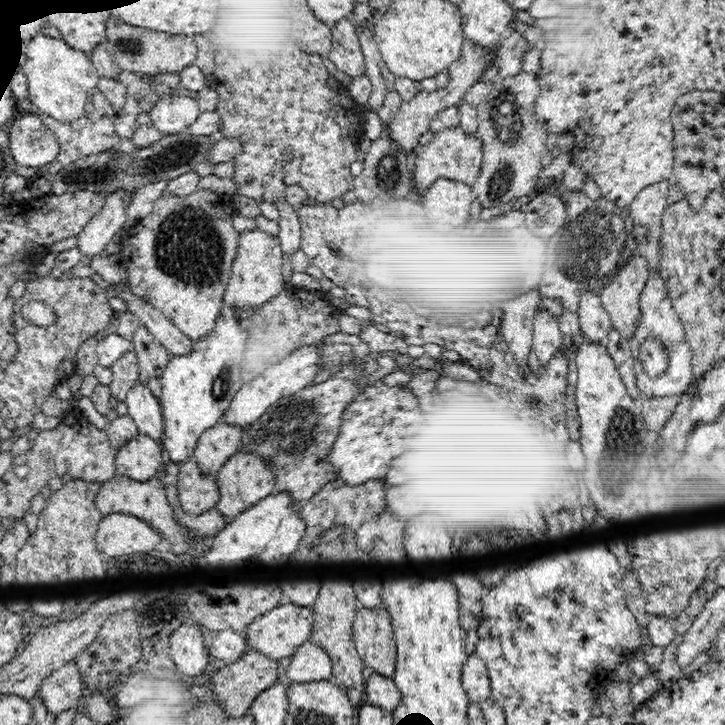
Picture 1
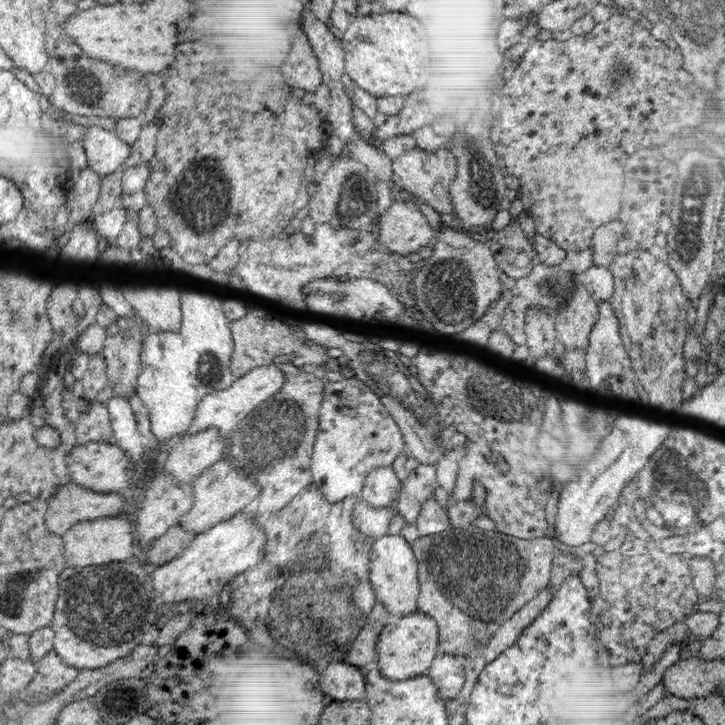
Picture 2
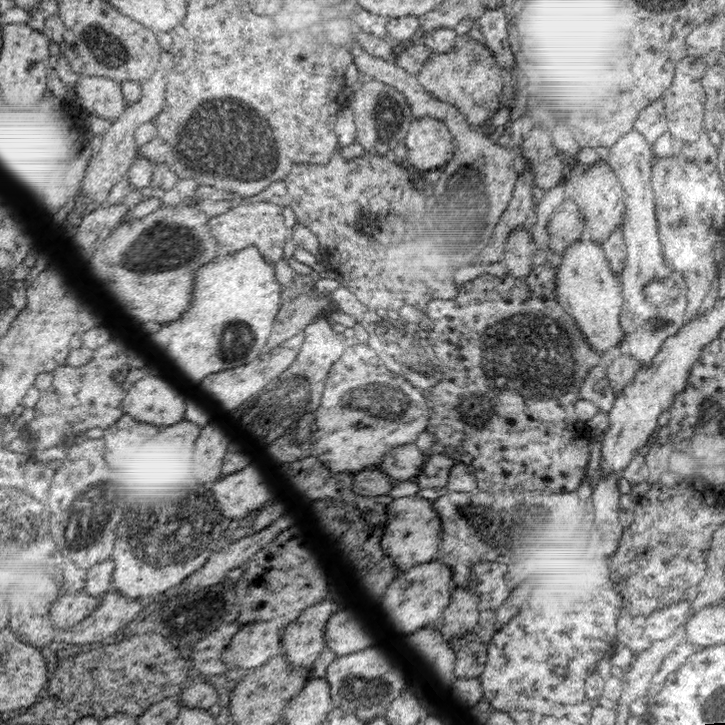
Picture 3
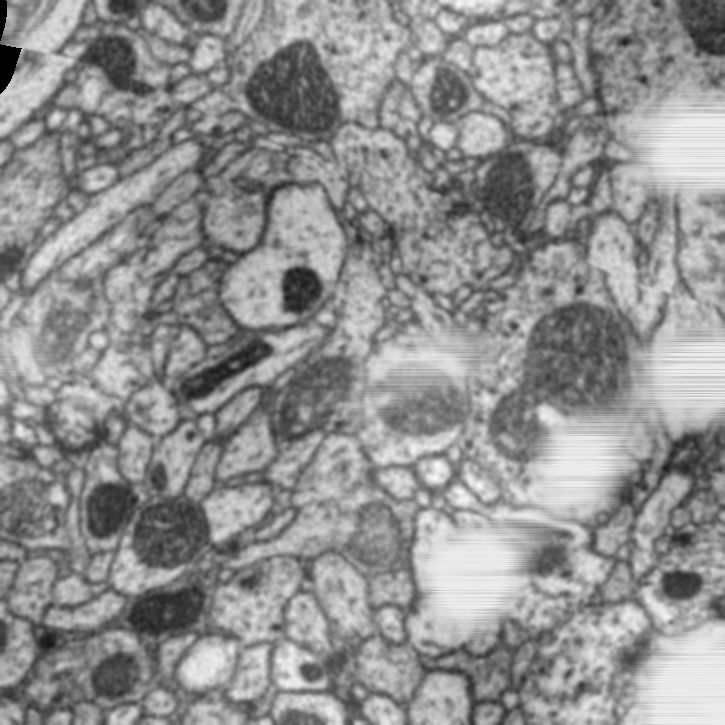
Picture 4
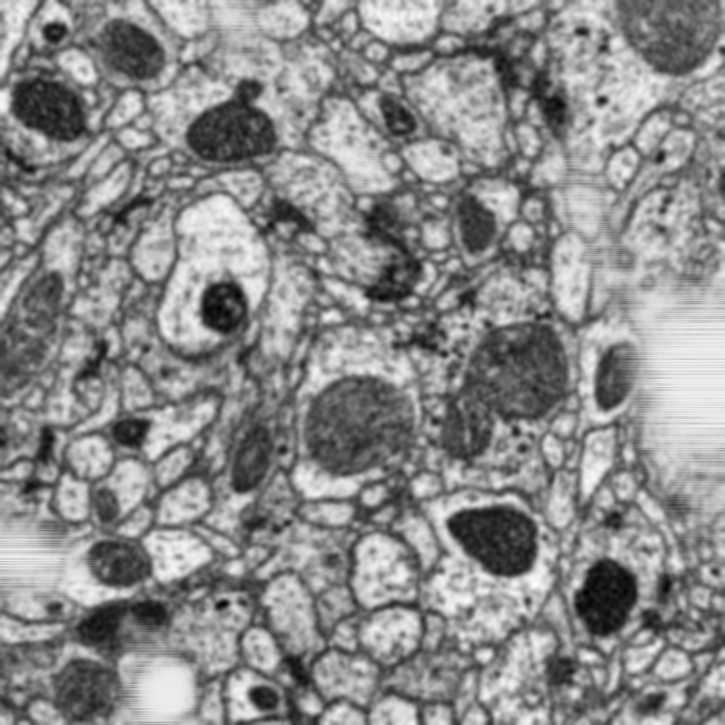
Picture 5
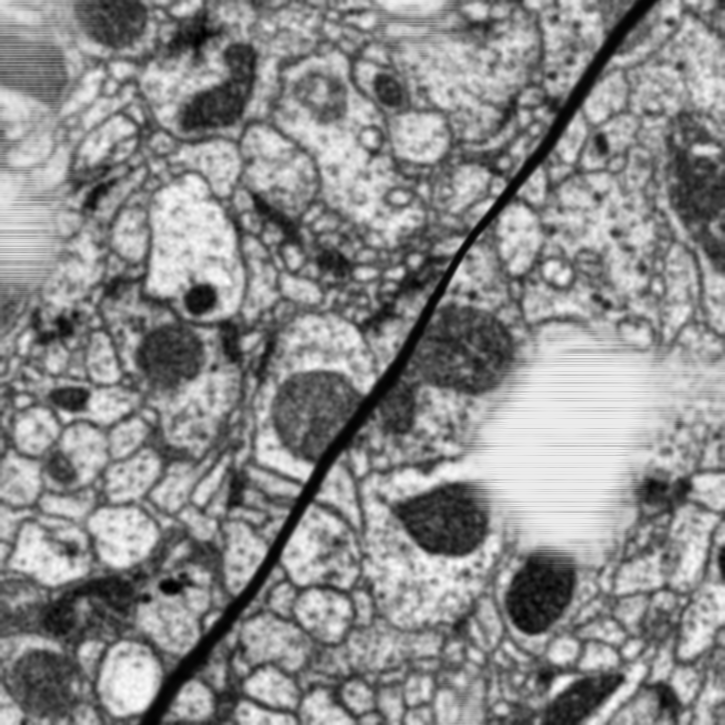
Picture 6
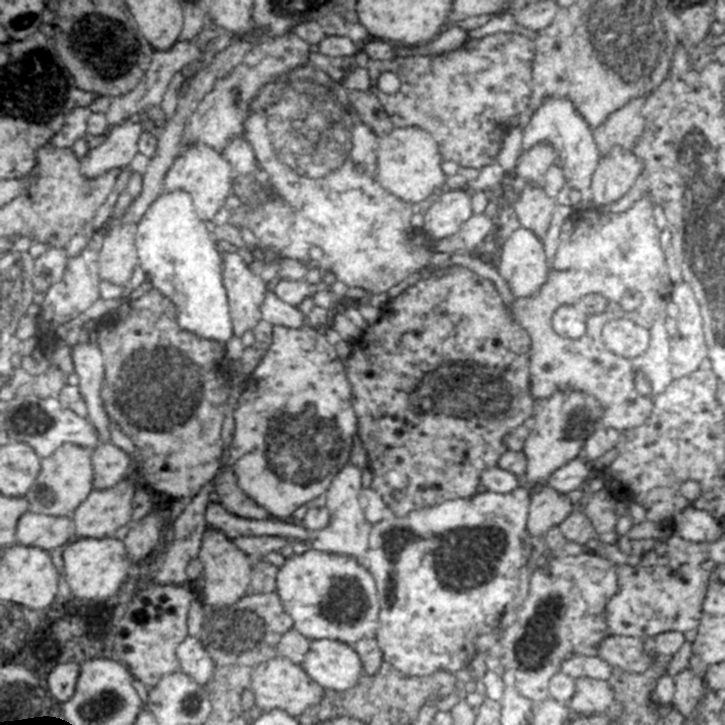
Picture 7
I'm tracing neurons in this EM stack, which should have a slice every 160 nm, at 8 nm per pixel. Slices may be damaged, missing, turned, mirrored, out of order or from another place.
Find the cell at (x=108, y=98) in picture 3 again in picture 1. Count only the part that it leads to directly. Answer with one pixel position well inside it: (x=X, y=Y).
(x=173, y=114)

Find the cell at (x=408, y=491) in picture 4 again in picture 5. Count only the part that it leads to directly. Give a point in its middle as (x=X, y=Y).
(x=341, y=514)

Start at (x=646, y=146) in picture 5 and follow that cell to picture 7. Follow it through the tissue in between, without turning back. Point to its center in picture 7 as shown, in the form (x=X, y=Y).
(x=623, y=128)

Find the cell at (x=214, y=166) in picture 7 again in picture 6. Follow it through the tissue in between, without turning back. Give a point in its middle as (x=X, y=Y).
(x=220, y=160)

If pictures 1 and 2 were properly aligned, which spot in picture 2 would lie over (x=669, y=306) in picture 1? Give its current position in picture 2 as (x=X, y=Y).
(x=632, y=356)

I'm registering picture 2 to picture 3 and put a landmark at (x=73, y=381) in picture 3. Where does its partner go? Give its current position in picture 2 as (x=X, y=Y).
(x=3, y=436)

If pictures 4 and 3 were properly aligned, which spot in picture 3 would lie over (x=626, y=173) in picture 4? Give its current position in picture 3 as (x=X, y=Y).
(x=583, y=171)

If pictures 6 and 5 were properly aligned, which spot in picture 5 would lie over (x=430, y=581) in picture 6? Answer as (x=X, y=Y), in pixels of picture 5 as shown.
(x=491, y=601)

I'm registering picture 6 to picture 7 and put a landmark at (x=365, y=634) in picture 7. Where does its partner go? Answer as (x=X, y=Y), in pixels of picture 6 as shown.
(x=348, y=588)

